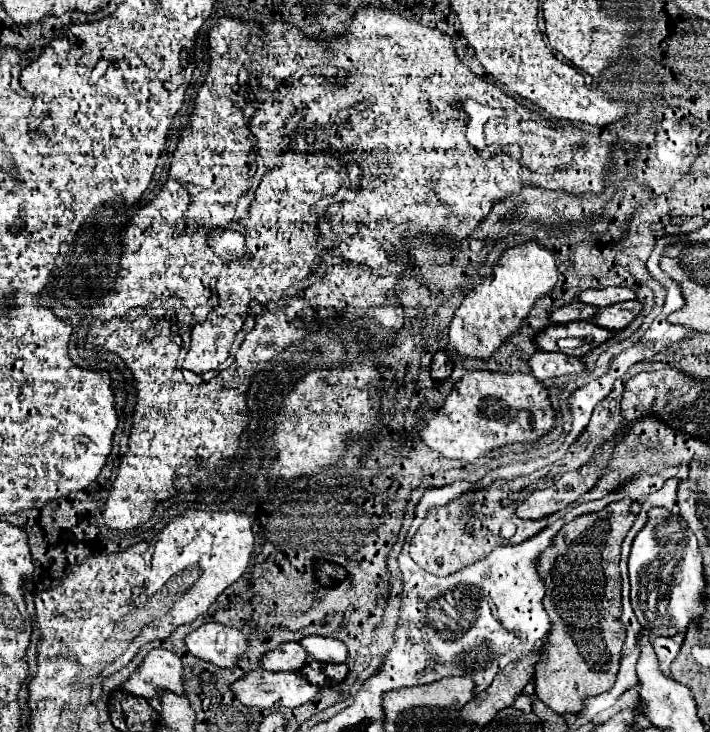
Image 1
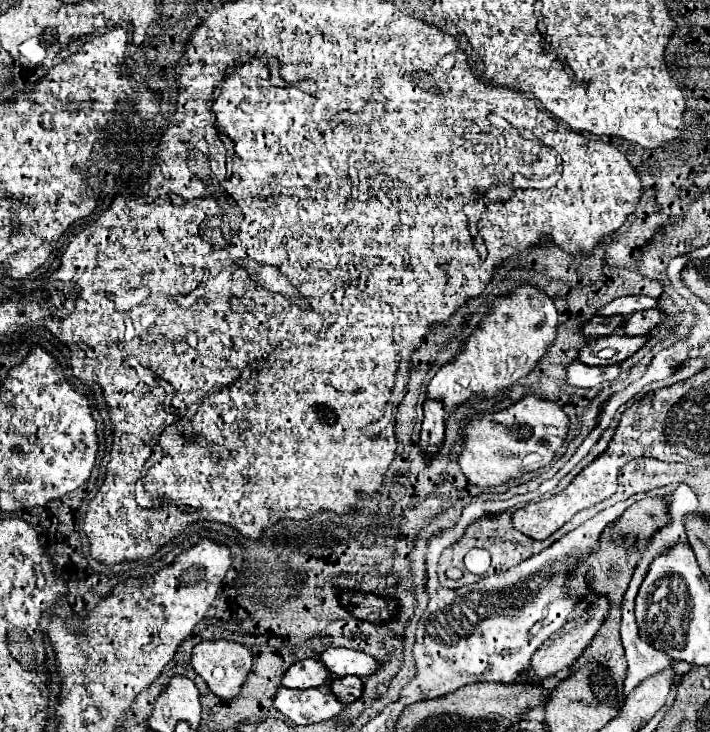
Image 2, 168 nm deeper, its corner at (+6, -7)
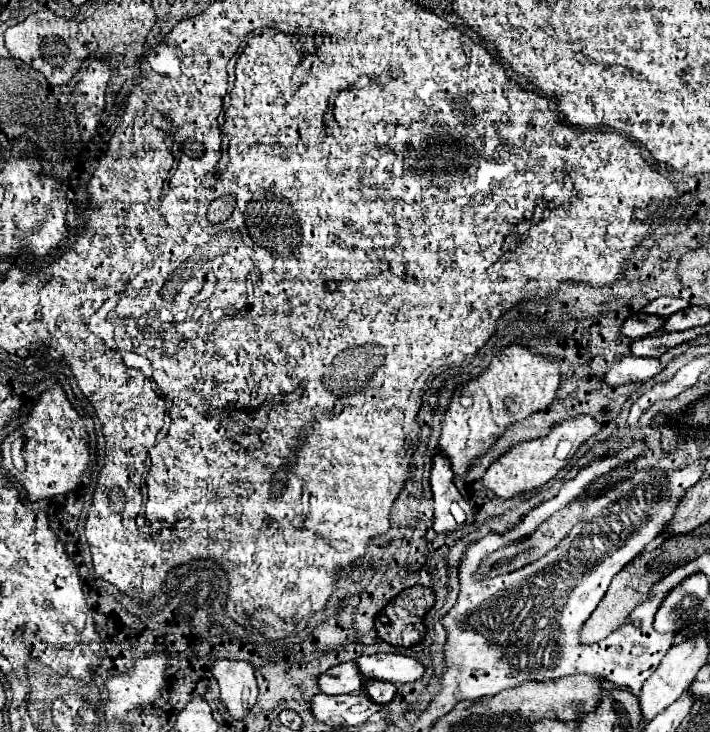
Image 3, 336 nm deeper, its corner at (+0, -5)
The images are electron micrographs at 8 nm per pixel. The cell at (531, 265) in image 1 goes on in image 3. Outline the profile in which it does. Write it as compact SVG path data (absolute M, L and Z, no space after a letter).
M512 344L492 358L492 364L480 378L454 392L444 418L440 450L450 460L454 476L464 476L476 458L484 456L512 424L522 422L530 414L546 410L560 386L560 366L544 356L536 356L530 348Z

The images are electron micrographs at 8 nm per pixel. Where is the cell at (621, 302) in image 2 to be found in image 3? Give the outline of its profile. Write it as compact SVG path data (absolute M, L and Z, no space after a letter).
M658 298L658 300L650 302L650 304L644 308L644 312L654 314L654 316L662 316L662 318L668 318L668 316L676 314L678 310L688 308L688 306L692 306L692 304L686 302L686 300L682 300L682 298Z

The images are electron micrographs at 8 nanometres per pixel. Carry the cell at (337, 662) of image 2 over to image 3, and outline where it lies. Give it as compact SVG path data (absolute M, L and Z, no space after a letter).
M374 654L374 656L360 656L356 660L360 672L370 680L384 680L392 684L406 684L416 682L424 676L424 666L408 656L402 654Z

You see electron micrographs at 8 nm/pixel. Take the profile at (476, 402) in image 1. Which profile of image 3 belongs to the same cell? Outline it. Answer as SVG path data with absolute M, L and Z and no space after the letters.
M578 416L572 420L562 422L558 428L550 430L548 436L522 442L508 450L504 456L492 462L492 466L486 470L482 484L498 494L500 498L514 498L518 494L524 494L528 490L542 488L548 480L552 480L560 470L564 470L572 458L572 454L594 434L602 430L602 424L598 424L592 416Z

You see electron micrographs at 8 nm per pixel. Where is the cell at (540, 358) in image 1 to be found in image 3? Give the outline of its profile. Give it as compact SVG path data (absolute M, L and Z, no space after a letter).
M626 356L620 362L614 362L610 370L604 376L604 382L616 386L616 384L626 384L626 382L646 382L660 374L664 366L656 358L636 358L636 356Z

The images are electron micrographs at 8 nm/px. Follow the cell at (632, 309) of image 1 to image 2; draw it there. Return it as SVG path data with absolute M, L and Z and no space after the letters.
M658 308L652 310L640 310L628 316L628 320L624 320L622 330L630 336L644 336L650 328L654 328L658 322L662 320L662 312Z

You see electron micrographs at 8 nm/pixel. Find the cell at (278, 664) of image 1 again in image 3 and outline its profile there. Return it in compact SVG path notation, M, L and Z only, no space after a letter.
M346 662L322 674L318 678L318 686L324 694L352 694L364 688L364 676L360 676L356 664Z

